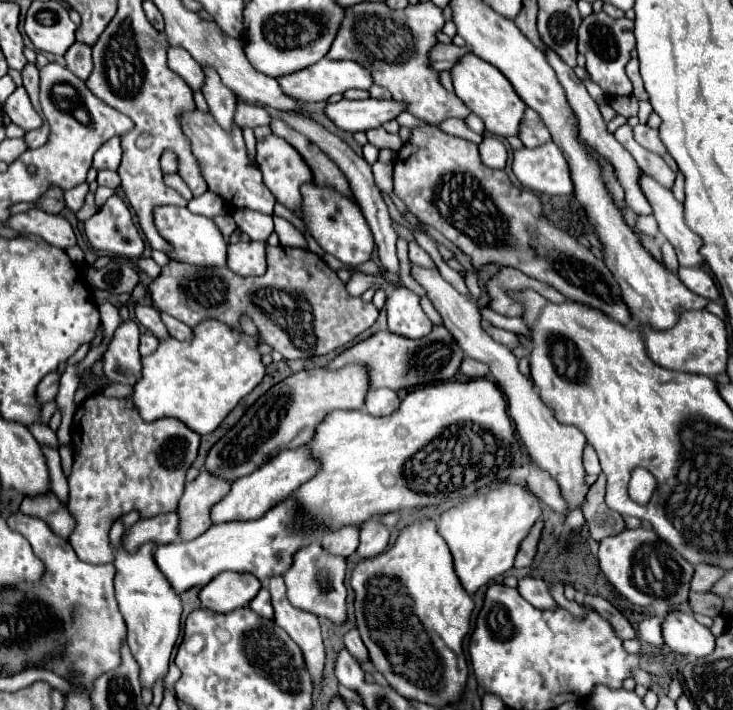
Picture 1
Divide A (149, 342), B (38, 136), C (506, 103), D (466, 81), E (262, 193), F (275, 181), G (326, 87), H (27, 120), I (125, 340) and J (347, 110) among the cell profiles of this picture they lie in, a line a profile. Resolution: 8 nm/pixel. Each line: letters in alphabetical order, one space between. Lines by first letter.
A
B
C D
E
F
G
H
I
J

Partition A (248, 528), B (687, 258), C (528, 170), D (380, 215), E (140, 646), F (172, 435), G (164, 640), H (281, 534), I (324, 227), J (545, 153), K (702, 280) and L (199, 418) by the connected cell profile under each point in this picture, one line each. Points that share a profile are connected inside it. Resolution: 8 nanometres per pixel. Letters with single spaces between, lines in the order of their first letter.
A H
B
C J
D
E G
F
I
K
L

